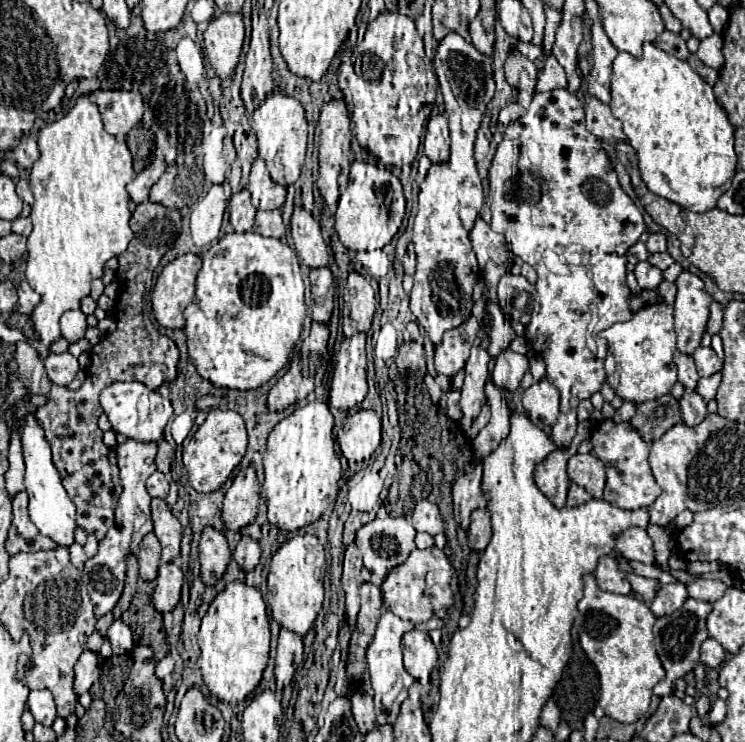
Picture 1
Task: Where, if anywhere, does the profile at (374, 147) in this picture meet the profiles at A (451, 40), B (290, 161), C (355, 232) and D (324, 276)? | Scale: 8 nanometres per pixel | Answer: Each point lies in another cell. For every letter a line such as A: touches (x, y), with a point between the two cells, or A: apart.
A: touches (435, 73)
B: apart
C: touches (380, 165)
D: apart

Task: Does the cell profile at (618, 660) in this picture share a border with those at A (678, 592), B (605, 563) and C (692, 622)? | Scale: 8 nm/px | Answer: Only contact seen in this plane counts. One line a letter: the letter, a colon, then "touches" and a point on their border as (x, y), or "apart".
A: touches (651, 610)
B: touches (607, 590)
C: touches (657, 656)

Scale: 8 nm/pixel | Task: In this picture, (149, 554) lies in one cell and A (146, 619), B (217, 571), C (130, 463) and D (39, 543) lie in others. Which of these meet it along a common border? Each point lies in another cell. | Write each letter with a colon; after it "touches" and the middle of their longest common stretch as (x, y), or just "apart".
A: touches (147, 580)
B: apart
C: touches (143, 537)
D: apart

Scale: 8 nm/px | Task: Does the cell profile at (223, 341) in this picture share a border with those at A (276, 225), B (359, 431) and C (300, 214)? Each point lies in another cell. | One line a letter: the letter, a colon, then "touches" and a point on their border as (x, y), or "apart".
A: touches (268, 236)
B: apart
C: touches (296, 256)

